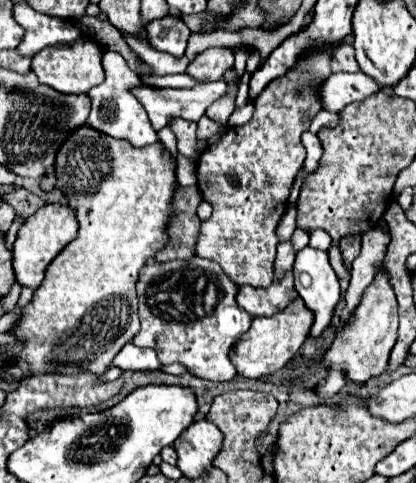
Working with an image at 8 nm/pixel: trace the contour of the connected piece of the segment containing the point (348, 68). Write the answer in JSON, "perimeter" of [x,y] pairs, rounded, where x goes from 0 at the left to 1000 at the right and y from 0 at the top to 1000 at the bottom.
{"perimeter":[[[825,87],[805,99],[796,120],[796,149],[858,149],[863,133],[853,133],[853,108],[849,91]]]}

